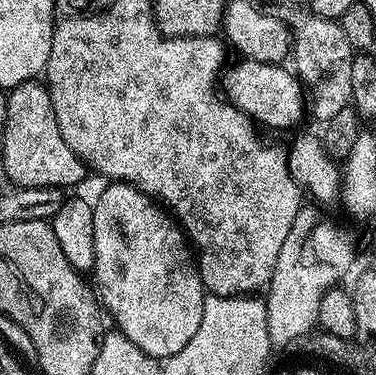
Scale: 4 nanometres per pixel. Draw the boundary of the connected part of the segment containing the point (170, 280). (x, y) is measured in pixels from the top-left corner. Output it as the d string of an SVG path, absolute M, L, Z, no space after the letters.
M115 180L106 186L109 187L98 196L97 202L92 203L96 246L93 270L99 282L100 301L108 317L117 321L116 329L127 339L153 358L170 358L183 352L199 329L199 320L203 320L207 291L201 283L198 259L184 229L160 201L150 198L131 182Z

